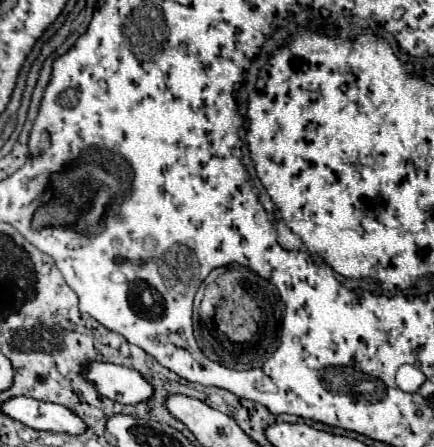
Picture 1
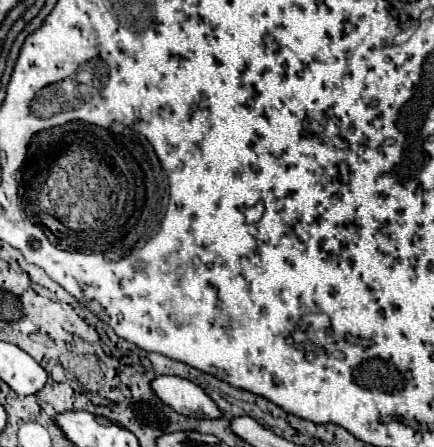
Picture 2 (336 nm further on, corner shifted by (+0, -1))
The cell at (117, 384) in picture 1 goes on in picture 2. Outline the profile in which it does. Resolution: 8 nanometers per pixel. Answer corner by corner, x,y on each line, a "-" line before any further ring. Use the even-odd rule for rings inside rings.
158,376
152,382
156,396
176,412
192,418
222,418
220,408
200,386
180,376

